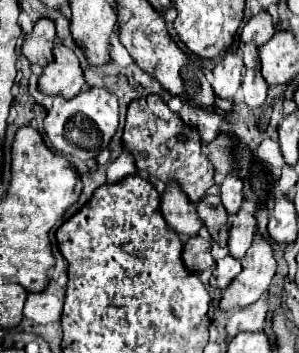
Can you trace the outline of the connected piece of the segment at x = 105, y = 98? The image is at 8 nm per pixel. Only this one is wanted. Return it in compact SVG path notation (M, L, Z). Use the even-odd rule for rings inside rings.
M88 88L78 96L74 96L72 100L56 96L44 120L44 130L50 144L58 152L80 160L96 158L108 146L108 142L116 134L116 128L118 128L118 100L106 88Z

